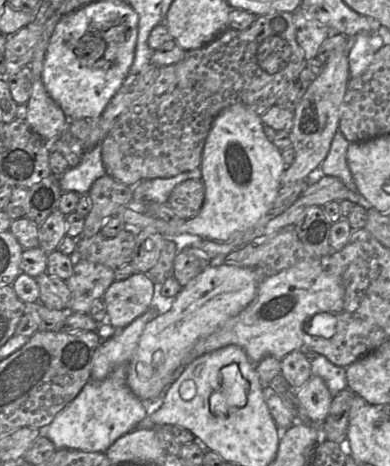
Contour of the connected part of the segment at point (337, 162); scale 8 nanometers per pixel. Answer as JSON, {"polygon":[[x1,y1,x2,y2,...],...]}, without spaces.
{"polygon":[[338,130,332,140,327,157,320,166,320,173,340,179,352,192,358,192,347,163,347,149,350,142]]}

